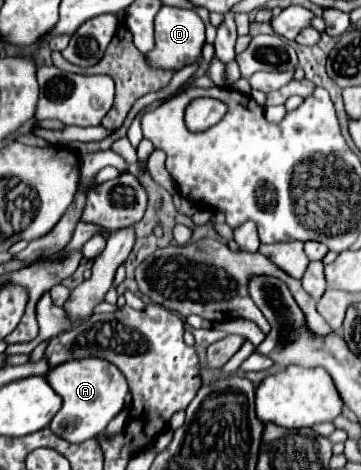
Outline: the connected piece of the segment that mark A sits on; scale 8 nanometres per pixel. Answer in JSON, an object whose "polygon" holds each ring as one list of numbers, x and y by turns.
{"polygon":[[71,359,55,365,45,375,51,389,63,399,61,409,51,419,49,429,69,443,83,443,103,433,107,423,123,409,125,395,129,391,125,375,107,359]]}

